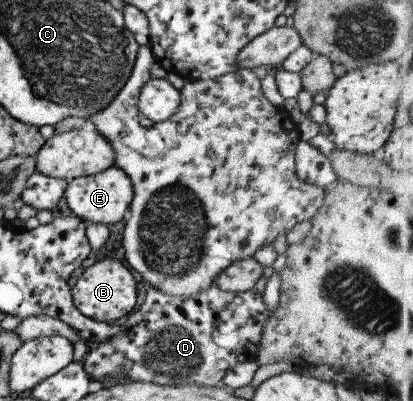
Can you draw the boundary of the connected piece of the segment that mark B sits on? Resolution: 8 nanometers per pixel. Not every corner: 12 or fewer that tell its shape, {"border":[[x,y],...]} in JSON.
{"border":[[103,258],[70,289],[75,309],[118,324],[137,303],[137,283]]}

